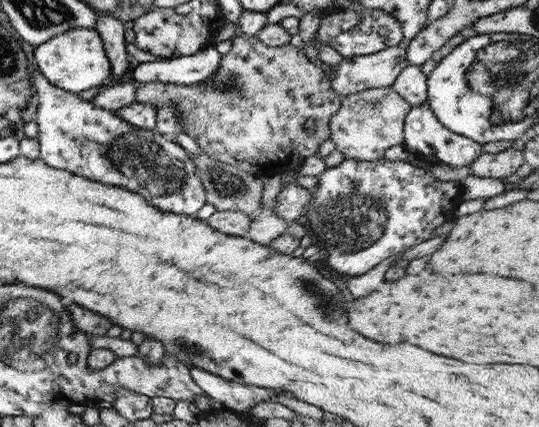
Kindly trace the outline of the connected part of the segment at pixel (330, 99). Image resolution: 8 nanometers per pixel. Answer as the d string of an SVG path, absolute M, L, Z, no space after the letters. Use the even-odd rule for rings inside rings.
M242 32L232 35L223 48L216 70L196 84L162 84L135 82L135 102L159 109L167 104L177 106L179 125L194 139L200 151L218 162L240 168L255 177L270 178L297 169L305 158L317 152L328 132L329 118L340 106L340 95L332 90L330 78L322 68L310 63L300 48L286 43L279 47L262 44L256 36ZM314 120L314 131L306 133L302 124Z

